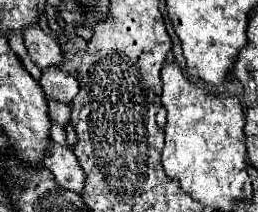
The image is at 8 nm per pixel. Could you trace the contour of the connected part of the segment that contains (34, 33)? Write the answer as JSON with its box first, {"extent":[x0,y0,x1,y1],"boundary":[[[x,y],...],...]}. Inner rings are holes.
{"extent":[23,24,61,70],"boundary":[[[39,24],[27,26],[23,30],[23,38],[25,38],[25,46],[29,50],[29,56],[41,70],[51,68],[51,66],[55,66],[55,62],[59,62],[61,46],[57,44],[57,40],[53,36],[45,34]]]}

